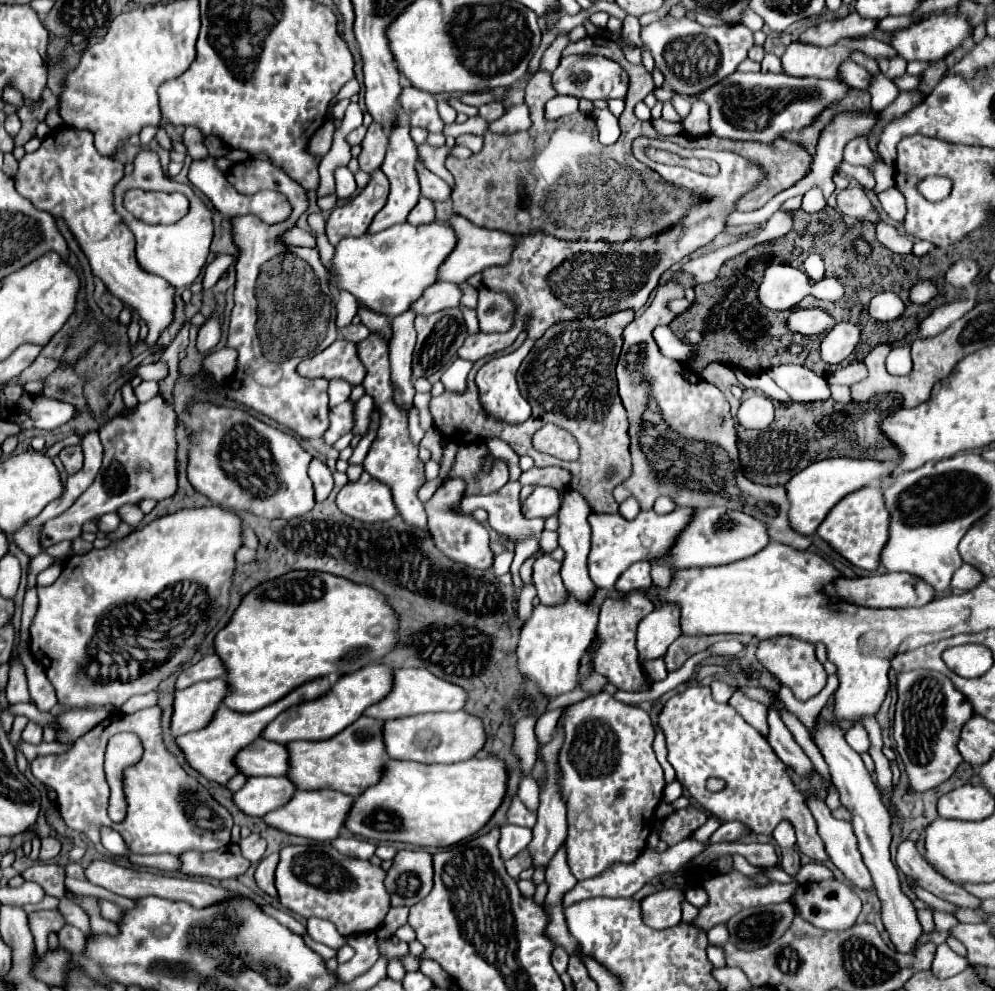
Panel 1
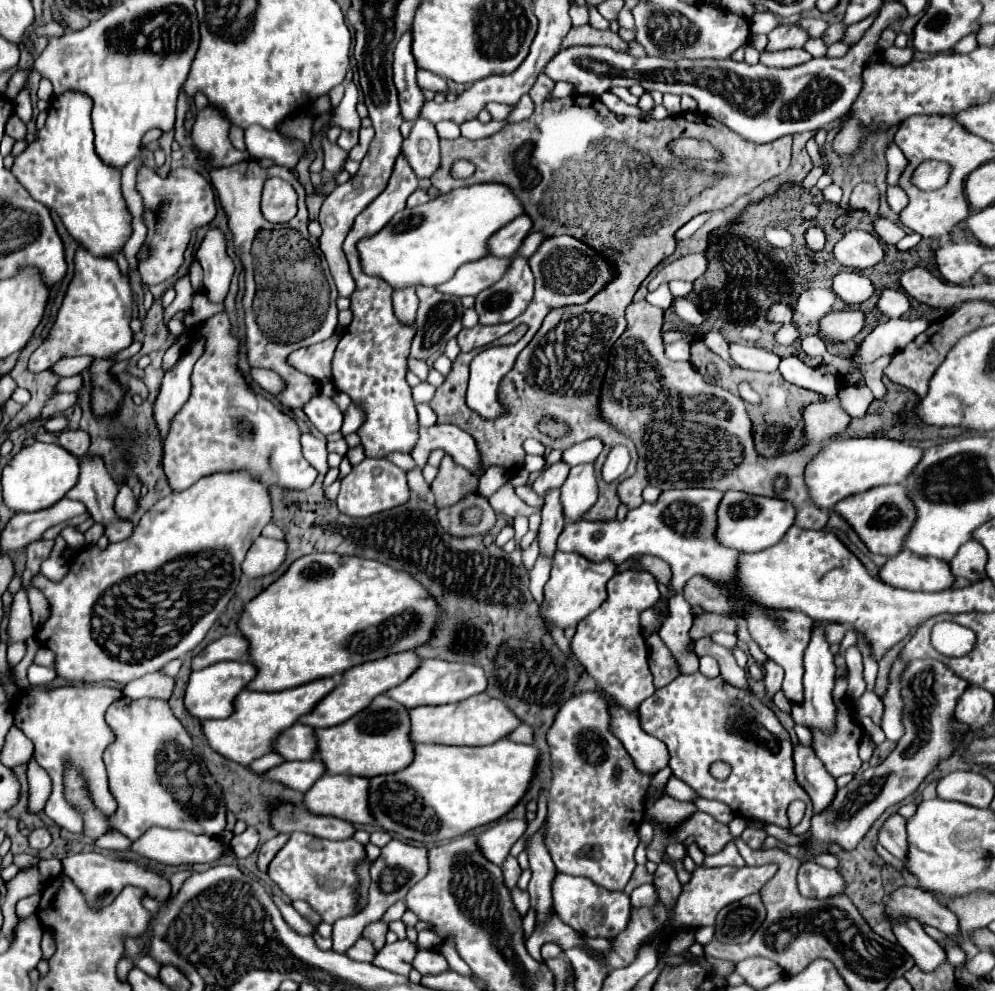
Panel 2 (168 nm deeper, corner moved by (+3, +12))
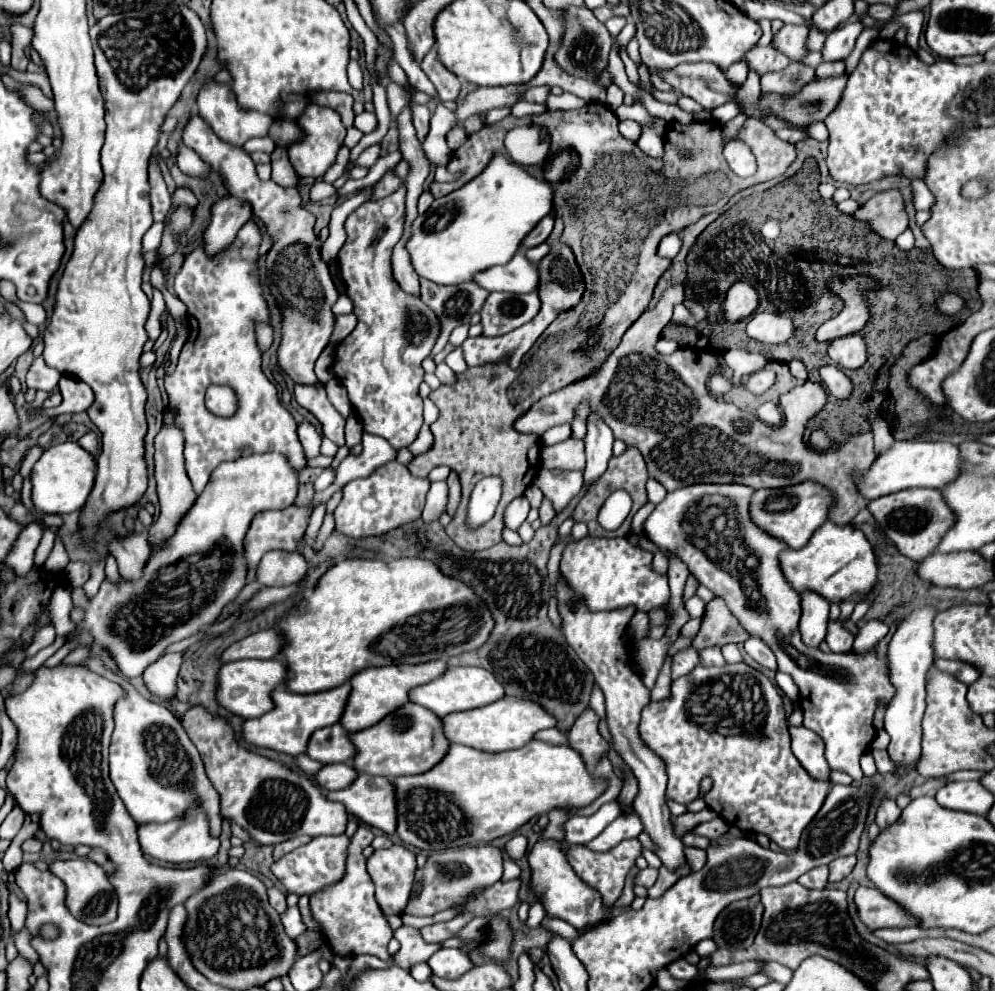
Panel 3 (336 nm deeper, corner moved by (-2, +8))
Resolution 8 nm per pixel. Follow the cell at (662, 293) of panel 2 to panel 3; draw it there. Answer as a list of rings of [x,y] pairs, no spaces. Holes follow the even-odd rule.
[[[679,304],[679,306],[675,306],[675,312],[673,312],[673,320],[671,320],[673,324],[685,324],[685,326],[695,326],[695,316],[683,306],[683,304]]]

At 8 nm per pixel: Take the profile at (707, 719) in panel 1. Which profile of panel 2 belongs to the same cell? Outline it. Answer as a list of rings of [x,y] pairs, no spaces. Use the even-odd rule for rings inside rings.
[[[700,672],[690,676],[682,674],[640,704],[640,724],[644,732],[668,746],[668,766],[672,774],[688,782],[698,796],[720,800],[742,818],[752,816],[768,824],[792,828],[794,834],[810,832],[812,802],[796,782],[790,736],[768,704],[758,700],[752,692],[738,692],[722,678],[706,678]],[[716,760],[730,764],[732,776],[726,780],[710,776],[708,766]],[[794,800],[802,800],[806,812],[800,824],[790,826],[786,808]]]

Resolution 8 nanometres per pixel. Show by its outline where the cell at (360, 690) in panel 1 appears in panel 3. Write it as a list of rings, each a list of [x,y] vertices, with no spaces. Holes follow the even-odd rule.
[[[437,660],[437,662],[427,662],[427,664],[417,664],[417,666],[383,666],[383,668],[369,668],[369,670],[361,670],[361,674],[355,674],[351,678],[351,696],[345,708],[345,714],[341,718],[341,724],[349,730],[349,732],[359,732],[365,728],[375,726],[377,722],[381,722],[381,718],[389,716],[391,712],[395,712],[397,708],[401,708],[403,704],[409,702],[409,692],[415,686],[427,684],[435,678],[439,678],[443,672],[447,670],[447,662]]]

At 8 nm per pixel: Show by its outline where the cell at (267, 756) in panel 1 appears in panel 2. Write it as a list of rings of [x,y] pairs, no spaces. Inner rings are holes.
[[[294,724],[280,732],[272,752],[280,754],[284,760],[312,760],[312,728]]]

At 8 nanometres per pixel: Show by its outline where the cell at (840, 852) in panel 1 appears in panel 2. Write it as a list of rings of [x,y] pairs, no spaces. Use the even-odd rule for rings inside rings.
[[[802,744],[794,748],[794,764],[796,764],[796,780],[808,792],[814,804],[814,814],[826,810],[832,804],[832,798],[836,798],[834,778],[824,770],[824,764],[814,754],[814,750]]]

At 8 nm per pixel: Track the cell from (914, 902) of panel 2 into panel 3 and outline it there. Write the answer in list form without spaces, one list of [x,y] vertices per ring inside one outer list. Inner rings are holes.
[[[857,888],[853,902],[857,906],[861,922],[869,930],[905,928],[917,924],[913,922],[913,918],[909,918],[909,914],[905,914],[905,910],[901,910],[901,906],[897,906],[893,900],[883,898],[877,888]]]

